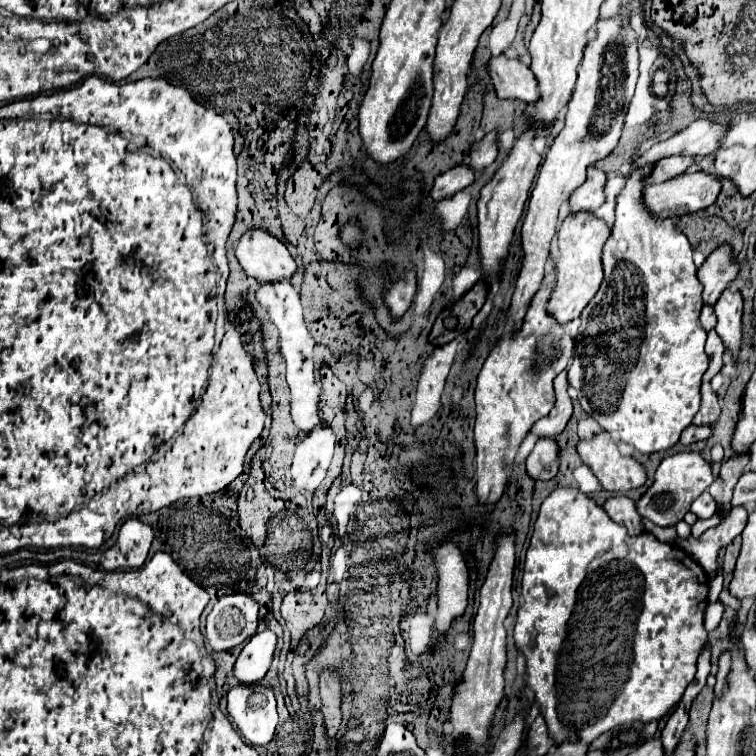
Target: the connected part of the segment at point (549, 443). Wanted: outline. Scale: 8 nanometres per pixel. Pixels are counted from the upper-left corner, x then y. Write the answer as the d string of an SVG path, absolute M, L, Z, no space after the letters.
M542 437L538 439L536 447L526 459L526 469L532 479L552 479L558 473L558 455L560 455L560 445L552 437Z

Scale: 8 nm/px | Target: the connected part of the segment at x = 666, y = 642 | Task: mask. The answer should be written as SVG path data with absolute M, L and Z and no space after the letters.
M560 487L552 491L542 507L540 515L534 525L534 533L526 551L526 563L524 563L524 575L522 575L522 597L524 605L518 611L518 621L514 629L514 641L518 649L526 655L526 667L528 667L528 687L536 693L536 701L540 703L540 711L546 719L550 737L560 745L562 741L576 737L584 743L592 743L598 735L604 731L610 731L616 725L632 723L632 721L652 721L664 717L680 697L684 695L684 689L692 681L696 673L696 659L702 653L708 631L704 629L704 611L708 605L708 577L704 569L678 545L660 543L652 533L644 533L638 537L630 537L624 527L616 525L612 519L608 519L608 513L596 505L592 497L582 493L580 489L568 489Z

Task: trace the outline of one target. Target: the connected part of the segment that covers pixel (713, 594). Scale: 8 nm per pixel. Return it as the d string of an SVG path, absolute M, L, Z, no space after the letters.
M722 549L718 553L718 571L716 571L716 577L710 581L710 601L716 601L718 593L722 591L722 561L724 561L724 551L726 549Z

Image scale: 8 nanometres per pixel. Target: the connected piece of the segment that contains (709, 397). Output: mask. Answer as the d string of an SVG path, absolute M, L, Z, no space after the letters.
M702 383L702 405L692 423L694 425L712 425L712 423L716 423L718 415L720 415L718 395L712 391L710 383Z

